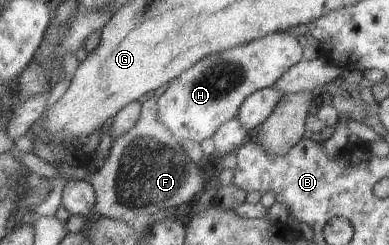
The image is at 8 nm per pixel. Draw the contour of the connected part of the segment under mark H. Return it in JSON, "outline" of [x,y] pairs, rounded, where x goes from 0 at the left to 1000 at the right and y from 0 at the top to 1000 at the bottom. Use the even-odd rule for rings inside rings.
{"outline":[[[738,127],[697,135],[643,176],[530,224],[432,335],[424,371],[404,400],[406,494],[437,535],[452,584],[514,584],[542,559],[576,494],[604,478],[635,388],[697,355],[735,282],[774,241],[766,163]]]}

